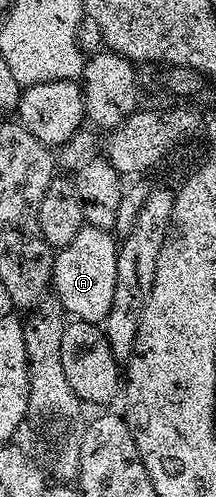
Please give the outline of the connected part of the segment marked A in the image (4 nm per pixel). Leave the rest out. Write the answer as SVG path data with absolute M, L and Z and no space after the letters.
M84 226L77 238L69 242L69 246L55 252L51 288L68 317L102 325L113 306L113 290L117 287L118 253L119 244L111 232L90 226Z

